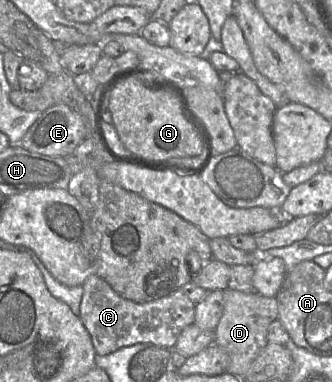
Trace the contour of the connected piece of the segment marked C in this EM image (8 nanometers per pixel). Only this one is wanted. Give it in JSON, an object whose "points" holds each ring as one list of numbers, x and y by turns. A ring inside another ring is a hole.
{"points":[[97,275,89,276,82,287,79,318,90,334,97,356,138,343,173,349,182,331,194,323,196,304,180,290,160,299,137,303,120,296]]}

